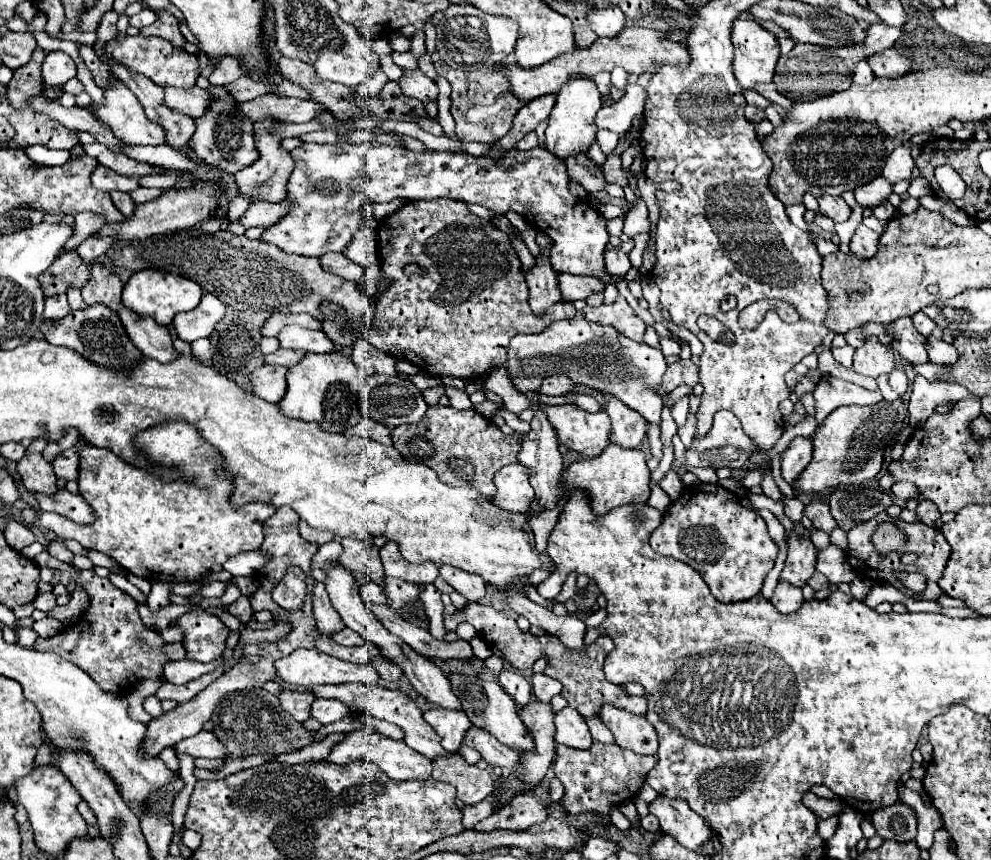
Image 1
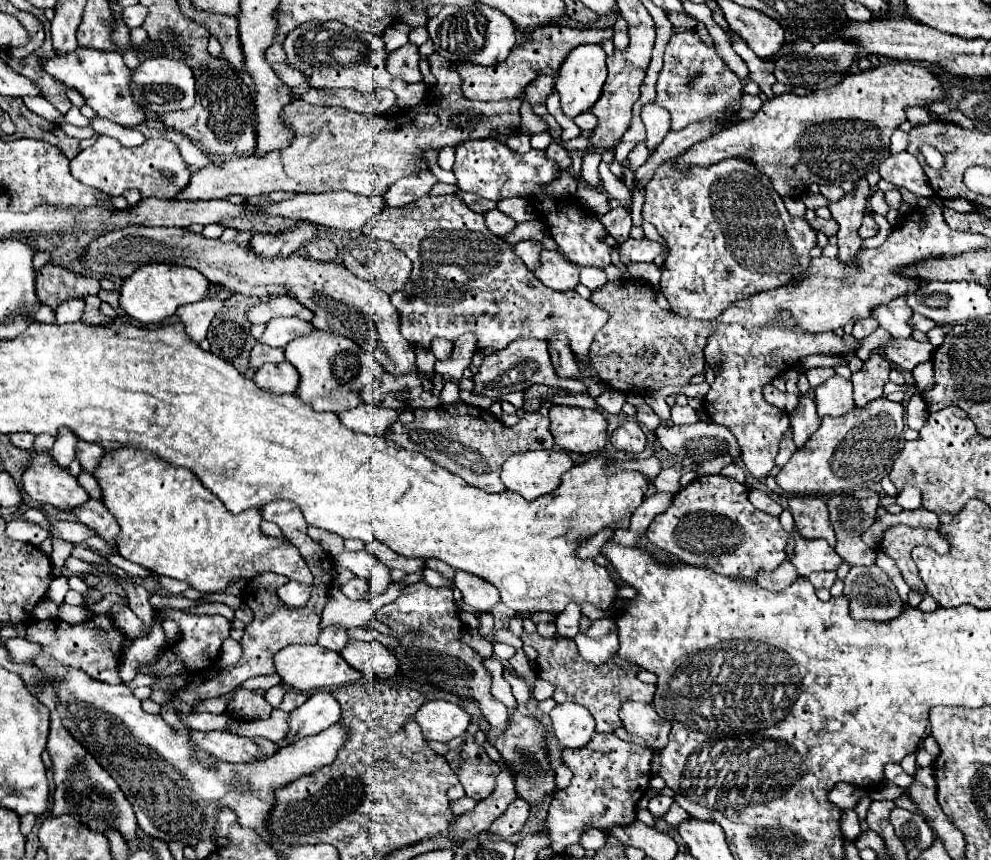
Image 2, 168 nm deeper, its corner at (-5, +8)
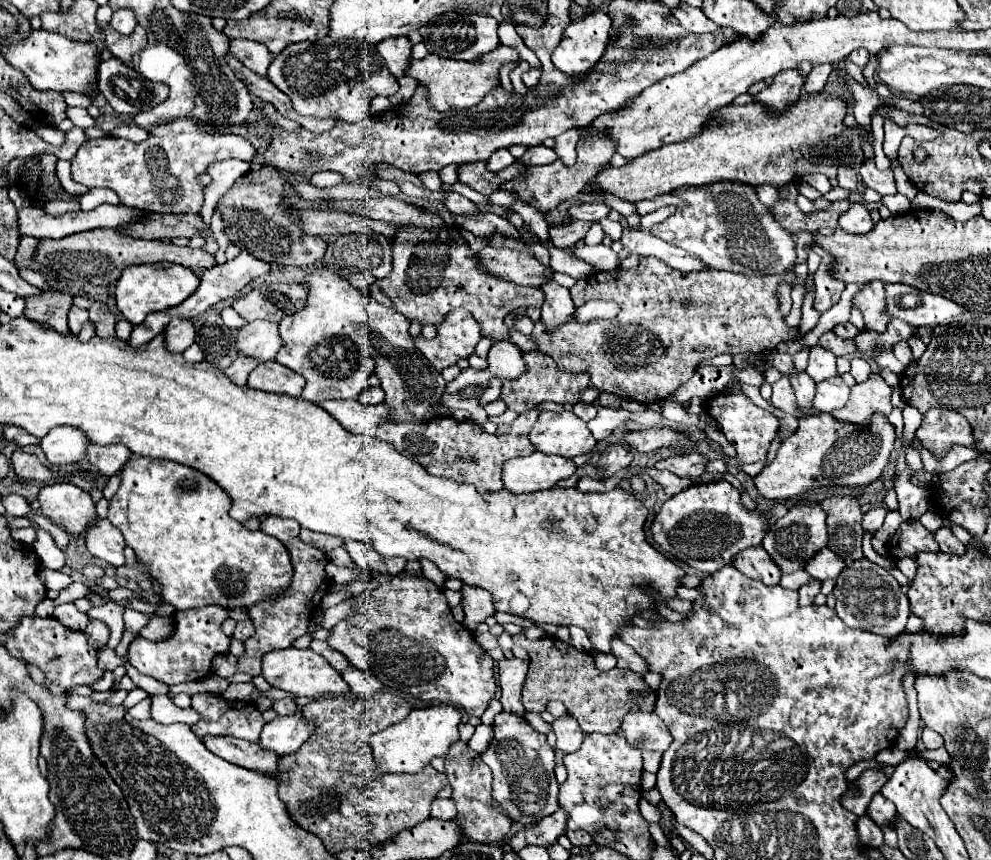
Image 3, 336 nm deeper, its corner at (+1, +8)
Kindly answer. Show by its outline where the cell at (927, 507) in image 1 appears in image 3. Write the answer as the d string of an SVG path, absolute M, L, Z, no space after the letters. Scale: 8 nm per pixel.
M949 527L937 529L937 531L933 533L933 537L935 537L937 545L939 545L939 551L943 551L943 553L957 553L957 555L965 553L965 545L951 533Z

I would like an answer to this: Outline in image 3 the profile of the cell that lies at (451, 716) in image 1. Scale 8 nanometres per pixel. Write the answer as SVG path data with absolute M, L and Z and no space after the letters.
M431 705L413 709L403 721L385 727L383 731L371 737L373 757L377 763L377 773L417 773L421 771L435 755L445 757L449 745L459 739L457 725L461 723L461 713L453 705Z

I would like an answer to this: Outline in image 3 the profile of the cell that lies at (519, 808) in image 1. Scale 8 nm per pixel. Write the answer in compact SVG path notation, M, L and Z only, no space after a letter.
M455 741L445 757L445 773L449 779L449 785L453 789L453 801L457 805L457 821L465 833L467 839L479 841L479 843L501 843L503 837L509 833L513 819L505 817L505 813L497 813L497 809L489 809L491 797L491 781L493 775L489 773L489 767L481 761L479 753L469 749L465 741Z

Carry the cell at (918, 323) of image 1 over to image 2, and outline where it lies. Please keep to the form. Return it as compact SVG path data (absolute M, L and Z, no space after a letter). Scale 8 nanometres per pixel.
M913 313L913 317L909 319L909 325L911 325L911 329L919 329L919 331L927 333L935 327L935 321L929 321L927 317L921 317L919 313Z

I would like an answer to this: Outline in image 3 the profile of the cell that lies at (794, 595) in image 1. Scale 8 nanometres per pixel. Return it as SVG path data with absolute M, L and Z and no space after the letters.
M753 547L753 549L741 551L733 559L733 567L739 569L741 573L745 573L747 577L761 581L765 585L779 585L779 579L783 575L777 569L777 563L769 557L769 553L763 547Z

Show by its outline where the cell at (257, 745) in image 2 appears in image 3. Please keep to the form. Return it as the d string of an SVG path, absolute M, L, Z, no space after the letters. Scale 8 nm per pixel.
M203 737L201 739L211 753L217 757L245 767L245 769L255 769L263 773L271 773L277 769L277 755L275 753L265 753L261 745L251 743L251 741L241 741L235 737Z

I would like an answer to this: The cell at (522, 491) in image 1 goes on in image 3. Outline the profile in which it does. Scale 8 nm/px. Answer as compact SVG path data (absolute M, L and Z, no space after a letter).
M531 453L527 457L515 457L515 459L505 461L505 465L503 465L503 485L505 485L505 489L509 489L515 495L537 493L537 491L553 487L557 481L563 481L563 479L571 477L575 471L577 471L577 467L571 459L557 457L557 455L545 455L545 453Z

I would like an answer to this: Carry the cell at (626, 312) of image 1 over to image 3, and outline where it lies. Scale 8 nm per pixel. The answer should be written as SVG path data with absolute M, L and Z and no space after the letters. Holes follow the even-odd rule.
M643 257L637 269L613 269L599 271L585 279L579 279L575 287L571 287L571 299L575 307L583 305L589 299L613 301L619 305L619 315L605 321L591 321L587 325L579 325L575 321L565 323L555 333L545 333L545 327L535 323L533 339L537 341L539 351L553 357L557 367L565 373L589 373L591 385L597 389L605 389L621 399L633 399L639 403L663 401L671 395L679 385L689 381L695 373L699 361L707 357L715 357L721 353L741 355L741 353L761 353L765 349L775 349L781 343L793 341L801 337L801 333L789 333L789 325L785 323L783 313L779 311L777 285L787 281L791 287L795 285L795 273L783 275L767 275L767 277L745 277L729 271L693 271L679 273L667 267L663 261L655 257ZM685 299L691 299L693 305L683 305Z

